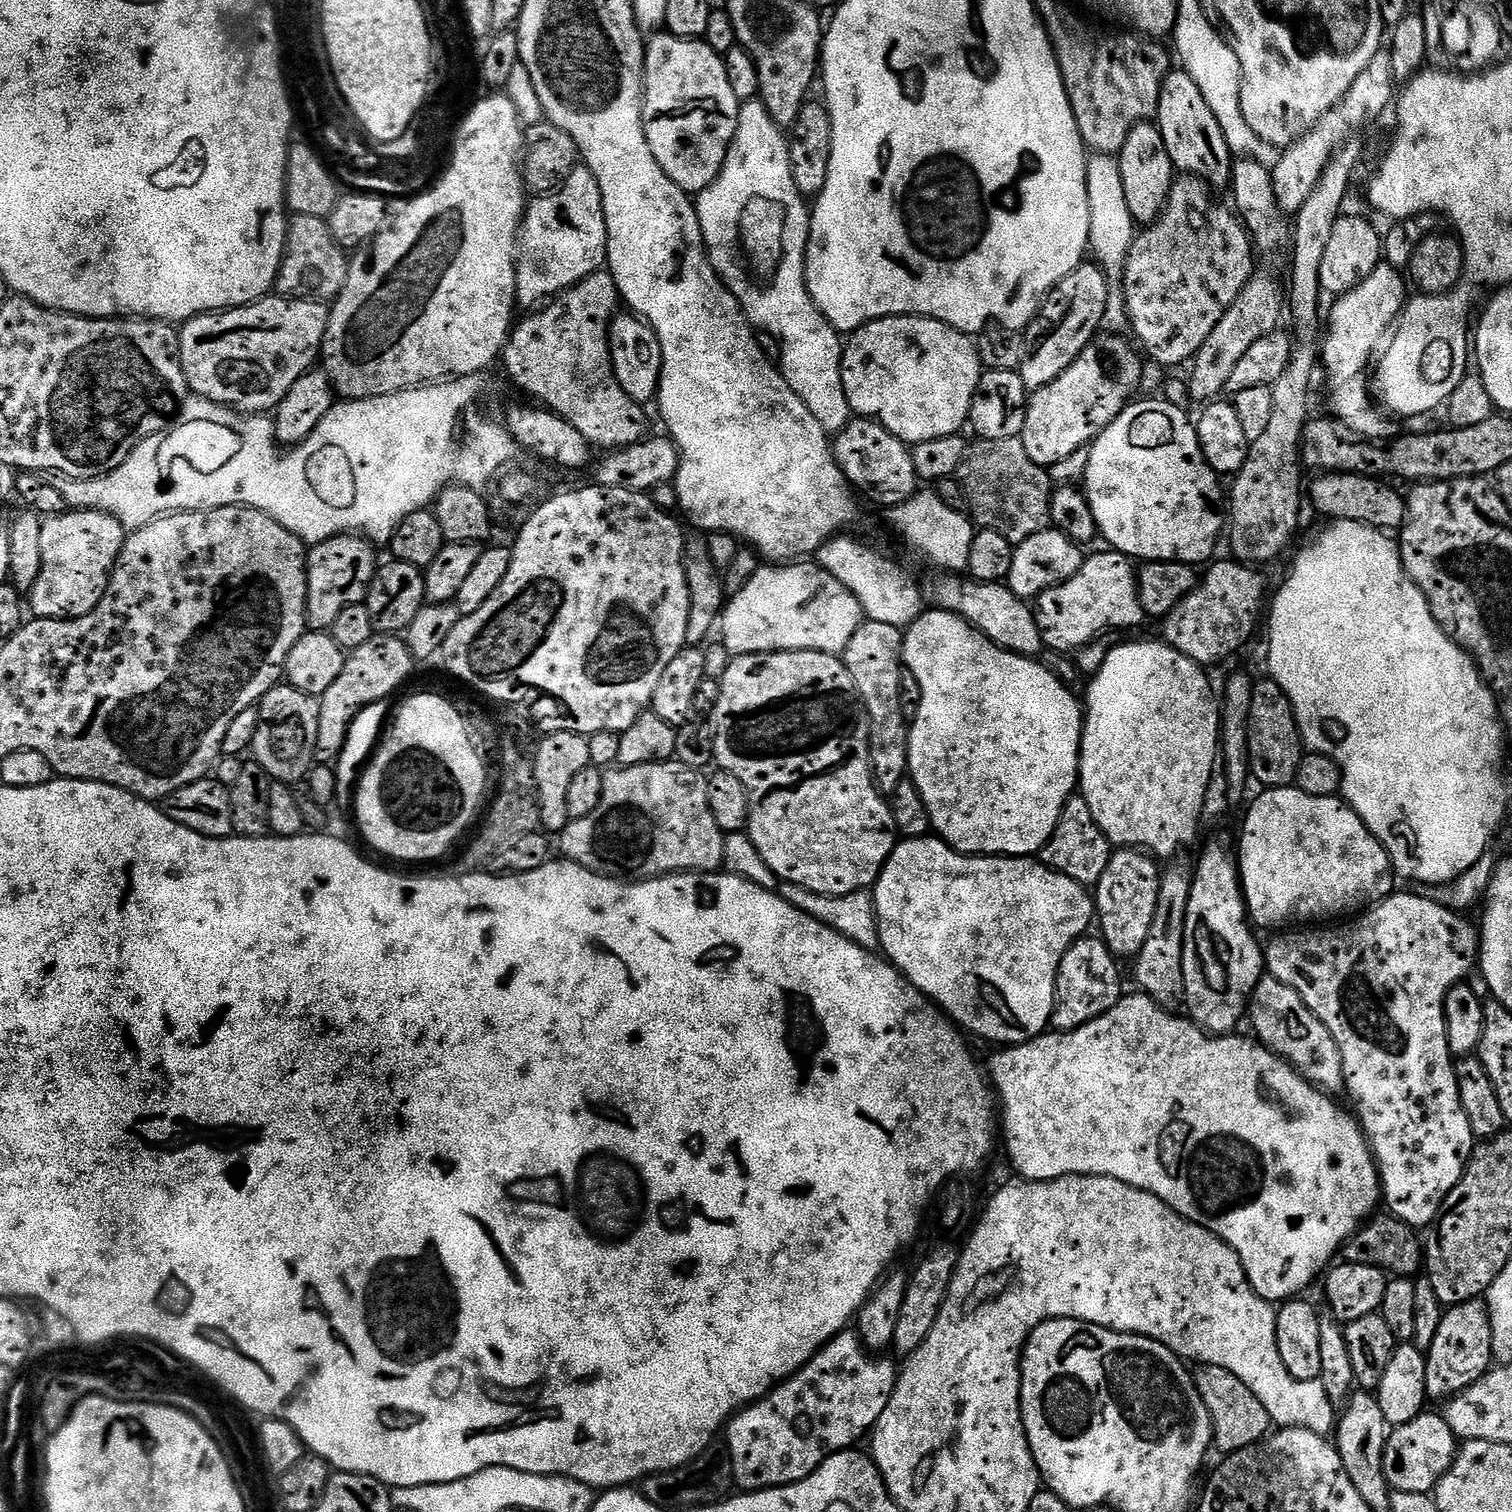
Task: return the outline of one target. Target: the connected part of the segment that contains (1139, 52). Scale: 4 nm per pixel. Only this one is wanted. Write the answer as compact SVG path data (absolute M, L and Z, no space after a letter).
M1060 8L1043 9L1042 14L1048 25L1052 44L1056 47L1060 72L1064 75L1064 85L1067 86L1068 97L1085 145L1096 154L1119 154L1124 149L1126 138L1134 125L1151 121L1157 115L1160 91L1164 78L1170 71L1167 54L1156 45L1159 43L1149 42L1136 34L1096 36L1090 25L1083 24L1078 17L1071 16Z

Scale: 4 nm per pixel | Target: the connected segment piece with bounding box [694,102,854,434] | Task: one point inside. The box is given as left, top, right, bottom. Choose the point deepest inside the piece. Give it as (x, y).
(756, 226)

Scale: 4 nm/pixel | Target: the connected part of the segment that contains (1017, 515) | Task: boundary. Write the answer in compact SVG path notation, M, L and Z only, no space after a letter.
M1023 439L998 440L987 445L988 449L977 458L967 469L968 472L968 496L976 500L976 508L980 513L974 516L975 523L981 529L989 528L1002 538L1009 540L1013 546L1026 542L1039 532L1049 531L1052 524L1052 497L1054 495L1054 481L1049 469L1043 468L1041 464L1036 464L1030 454L1026 454L1026 446Z

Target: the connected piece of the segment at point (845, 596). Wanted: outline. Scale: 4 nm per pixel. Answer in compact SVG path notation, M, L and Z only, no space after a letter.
M792 562L787 566L760 568L745 582L744 589L729 604L727 601L726 607L722 612L722 624L724 620L724 644L732 651L732 654L736 656L754 656L766 652L830 652L833 654L842 654L847 650L848 643L854 638L854 634L860 629L860 625L865 623L866 615L864 613L864 607L860 604L855 593L844 586L834 574L830 574L827 570L817 566L815 563L812 563L813 565L808 563L812 562Z

